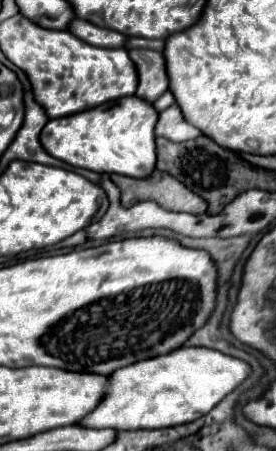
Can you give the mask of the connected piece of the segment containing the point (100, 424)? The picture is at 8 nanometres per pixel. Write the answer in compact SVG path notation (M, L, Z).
M179 347L169 355L157 359L143 359L131 363L121 371L113 371L107 377L107 387L101 403L85 415L77 425L87 429L163 429L189 423L207 415L227 393L231 393L251 367L235 357L223 355L205 347Z

